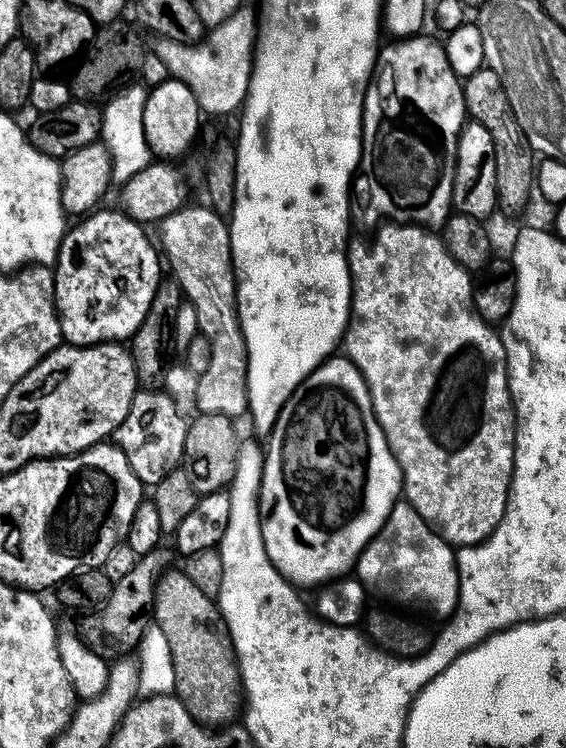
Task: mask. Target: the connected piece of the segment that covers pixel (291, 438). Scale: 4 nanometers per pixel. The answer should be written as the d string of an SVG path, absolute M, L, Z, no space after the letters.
M347 358L329 360L288 399L288 404L281 410L271 436L267 437L266 440L264 477L262 478L262 494L260 495L260 520L264 524L262 538L266 542L266 554L270 558L270 562L284 575L285 580L296 586L301 586L300 584L324 584L320 586L328 586L347 577L355 569L356 563L360 560L360 555L372 545L372 539L384 531L386 522L393 510L397 504L401 503L403 490L404 475L400 469L400 463L396 455L392 453L388 436L376 416L376 404L372 401L372 395L363 374Z

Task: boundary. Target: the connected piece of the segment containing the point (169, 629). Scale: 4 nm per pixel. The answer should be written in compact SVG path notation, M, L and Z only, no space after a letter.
M184 570L165 571L156 582L156 606L154 609L154 624L166 634L169 652L173 656L174 678L176 679L175 695L179 697L186 710L199 725L208 730L218 730L236 719L241 719L246 708L244 681L240 678L240 664L236 661L236 647L232 644L232 636L221 614L217 601L191 582Z

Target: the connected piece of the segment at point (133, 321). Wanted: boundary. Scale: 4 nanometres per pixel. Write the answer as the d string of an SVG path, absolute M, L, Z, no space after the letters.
M104 211L91 213L81 228L73 227L65 235L60 254L68 265L54 272L60 335L73 348L131 341L146 322L162 283L162 256L148 241L147 231L123 211Z

